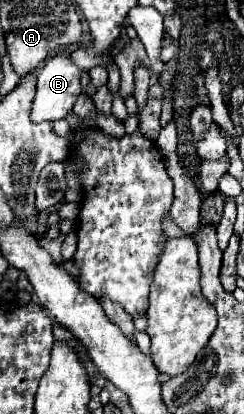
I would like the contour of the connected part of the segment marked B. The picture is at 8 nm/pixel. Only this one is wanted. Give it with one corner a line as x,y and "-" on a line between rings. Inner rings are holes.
60,51
50,57
38,73
38,93
32,103
32,121
42,123
64,119
82,93
82,75
84,69
72,61
68,51

